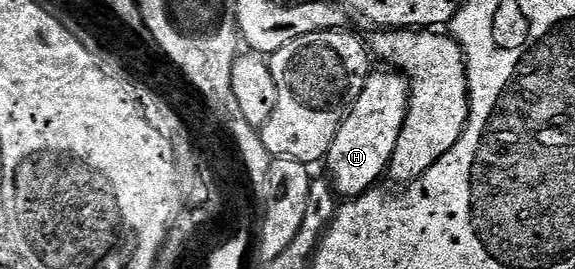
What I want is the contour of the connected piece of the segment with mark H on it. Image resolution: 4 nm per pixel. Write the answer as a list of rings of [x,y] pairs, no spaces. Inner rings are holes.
[[[395,69],[382,70],[372,70],[371,74],[367,76],[367,80],[357,97],[357,101],[351,107],[351,110],[347,112],[341,129],[337,129],[337,137],[333,137],[333,145],[329,149],[325,160],[325,167],[331,170],[329,178],[336,192],[340,196],[347,195],[343,197],[363,195],[378,184],[375,182],[382,175],[384,178],[385,172],[391,166],[393,149],[397,149],[397,137],[401,137],[401,129],[405,125],[407,106],[409,105],[409,97],[411,96],[407,77]]]

